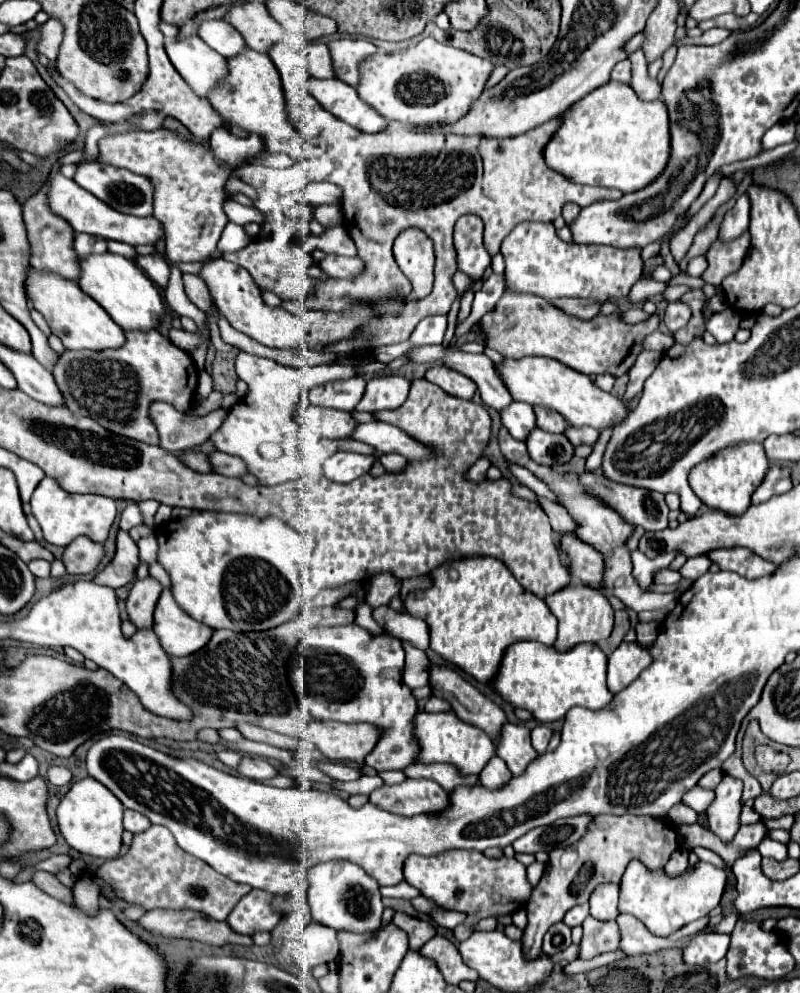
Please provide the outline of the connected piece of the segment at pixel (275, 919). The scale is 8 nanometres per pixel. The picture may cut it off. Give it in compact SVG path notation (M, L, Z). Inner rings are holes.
M253 889L235 905L231 915L227 917L229 927L241 935L273 931L273 927L279 923L281 917L273 911L269 899L271 899L269 893Z

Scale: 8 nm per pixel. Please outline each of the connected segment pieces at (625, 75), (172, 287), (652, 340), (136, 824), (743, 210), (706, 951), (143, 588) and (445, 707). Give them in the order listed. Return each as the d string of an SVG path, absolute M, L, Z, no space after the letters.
M625 59L625 61L619 61L619 63L613 67L613 71L611 71L611 79L615 79L615 81L621 81L621 83L629 83L629 77L631 77L631 71L629 71L629 67L631 67L629 59Z
M171 265L171 279L169 279L169 285L165 289L165 301L169 303L169 307L177 315L185 315L185 317L193 319L195 325L197 325L197 331L203 333L203 335L207 335L205 333L205 315L195 305L191 305L191 301L187 299L185 291L183 291L181 271L175 265Z
M659 330L653 332L645 338L643 347L646 350L663 350L669 349L675 342L671 334L664 334Z
M125 809L125 813L123 813L123 827L127 831L131 831L131 833L141 833L147 827L151 827L151 821L147 817L143 817L141 813L137 813L137 811Z
M741 195L735 201L733 209L729 209L723 217L723 223L719 227L719 241L727 243L737 239L743 231L747 231L747 225L749 225L749 199L747 195Z
M701 931L693 935L689 945L683 951L683 961L687 965L705 965L705 963L717 963L725 957L729 947L729 935L713 933L713 931Z
M147 575L145 579L135 579L131 593L127 597L127 613L129 619L137 625L137 629L153 625L153 609L163 591L163 585Z
M429 697L429 701L425 703L425 711L427 713L443 713L443 711L451 711L451 705L443 699L437 697Z

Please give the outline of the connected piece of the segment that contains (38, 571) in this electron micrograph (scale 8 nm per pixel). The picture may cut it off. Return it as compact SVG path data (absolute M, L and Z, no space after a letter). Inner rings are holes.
M35 559L35 561L29 563L29 571L35 577L49 577L49 563L47 561L41 561L41 559Z

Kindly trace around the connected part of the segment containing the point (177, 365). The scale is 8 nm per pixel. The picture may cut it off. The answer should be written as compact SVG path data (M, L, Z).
M151 329L151 331L125 331L125 337L127 337L127 341L117 349L65 351L57 359L57 363L53 365L51 373L53 373L55 383L57 383L61 395L65 399L65 403L67 403L67 409L73 415L91 417L101 427L105 427L105 429L109 429L113 433L143 441L147 445L157 445L159 435L157 435L157 429L155 429L153 421L149 419L149 413L147 413L149 405L153 401L165 401L165 403L173 405L180 412L191 409L193 395L195 395L195 389L197 389L197 369L195 369L193 359L189 357L189 353L175 347L157 329Z

